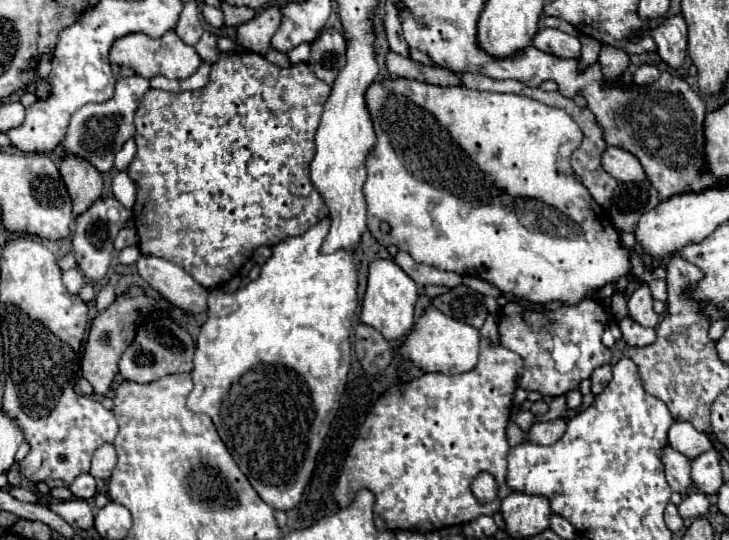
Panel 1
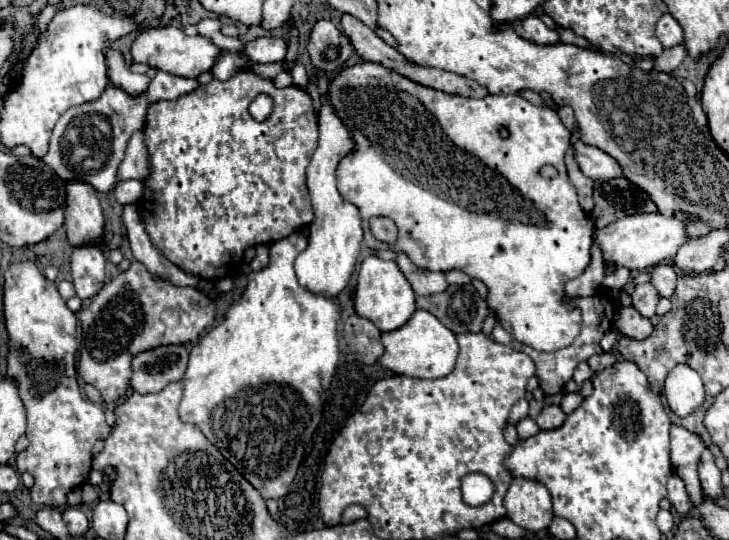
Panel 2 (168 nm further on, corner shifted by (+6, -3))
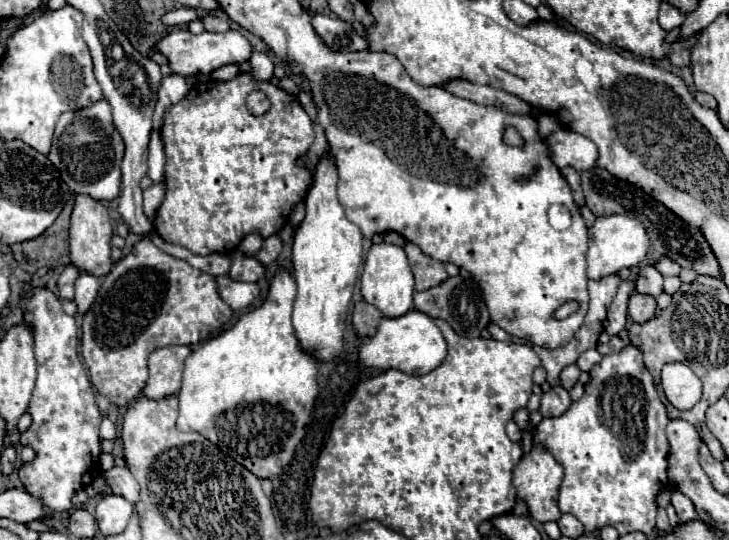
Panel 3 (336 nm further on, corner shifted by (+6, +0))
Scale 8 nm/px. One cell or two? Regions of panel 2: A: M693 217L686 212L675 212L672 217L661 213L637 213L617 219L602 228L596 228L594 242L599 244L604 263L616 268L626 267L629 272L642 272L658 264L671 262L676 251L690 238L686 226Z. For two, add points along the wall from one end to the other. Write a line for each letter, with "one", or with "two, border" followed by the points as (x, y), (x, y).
A: one

